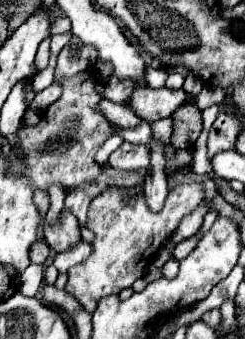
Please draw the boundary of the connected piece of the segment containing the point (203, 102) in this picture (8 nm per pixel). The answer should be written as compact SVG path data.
M204 88L204 90L196 96L196 106L198 106L200 110L204 110L204 108L208 108L208 106L220 104L224 98L226 98L226 90L222 90L222 88Z

